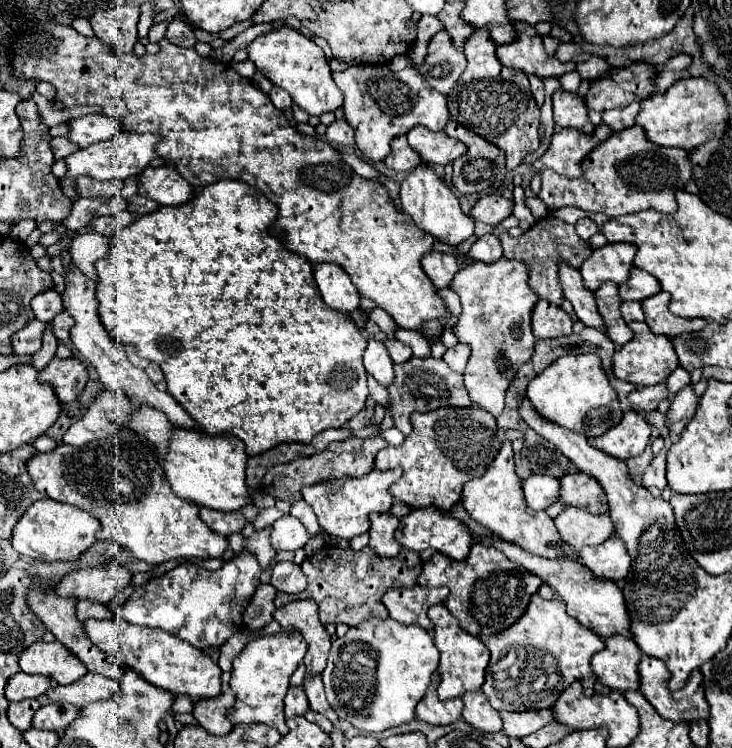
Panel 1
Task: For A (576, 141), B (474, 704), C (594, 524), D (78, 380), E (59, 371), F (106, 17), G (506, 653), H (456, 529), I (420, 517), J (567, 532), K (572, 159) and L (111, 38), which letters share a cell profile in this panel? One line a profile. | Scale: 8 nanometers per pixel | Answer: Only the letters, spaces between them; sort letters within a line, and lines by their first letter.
A K
B
C J
D E
F L
G
H I

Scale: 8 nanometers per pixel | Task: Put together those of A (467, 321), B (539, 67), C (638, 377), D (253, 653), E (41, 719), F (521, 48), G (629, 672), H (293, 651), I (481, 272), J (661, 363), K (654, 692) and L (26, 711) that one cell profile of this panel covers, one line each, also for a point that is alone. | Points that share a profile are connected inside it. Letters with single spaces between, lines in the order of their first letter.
A I
B F
C J
D H
E
G
K
L

